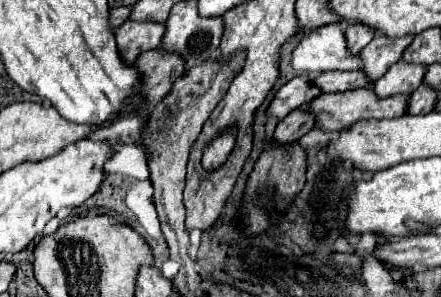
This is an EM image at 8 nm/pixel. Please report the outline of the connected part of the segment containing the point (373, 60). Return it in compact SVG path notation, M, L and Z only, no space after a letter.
M376 34L376 38L366 48L362 48L358 58L362 60L362 72L370 76L370 84L382 78L386 70L402 58L402 52L410 42L412 42L412 36L390 40L382 34Z

